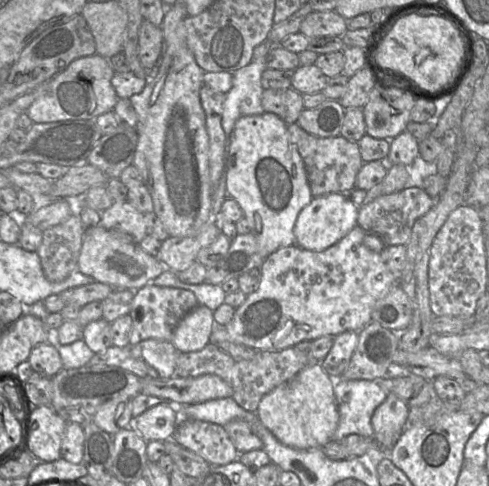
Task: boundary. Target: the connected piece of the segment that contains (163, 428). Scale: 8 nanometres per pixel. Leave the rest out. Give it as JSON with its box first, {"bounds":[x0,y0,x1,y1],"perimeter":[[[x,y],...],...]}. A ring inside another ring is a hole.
{"bounds":[135,404,180,442],"perimeter":[[[167,404],[151,406],[135,418],[137,431],[147,442],[171,438],[179,420],[180,416]]]}

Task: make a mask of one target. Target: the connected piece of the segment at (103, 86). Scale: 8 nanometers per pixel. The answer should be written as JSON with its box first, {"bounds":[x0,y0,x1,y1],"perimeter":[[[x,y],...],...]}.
{"bounds":[26,53,118,123],"perimeter":[[[95,53],[72,61],[47,83],[39,85],[39,94],[26,113],[36,123],[68,120],[95,120],[101,114],[112,111],[118,97],[111,84],[115,71],[110,61]]]}

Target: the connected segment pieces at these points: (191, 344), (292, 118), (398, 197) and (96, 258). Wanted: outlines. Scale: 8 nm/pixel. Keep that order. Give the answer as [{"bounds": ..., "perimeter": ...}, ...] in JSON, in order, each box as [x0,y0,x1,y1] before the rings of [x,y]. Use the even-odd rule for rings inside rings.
[{"bounds":[170,304,213,353],"perimeter":[[[199,304],[181,319],[170,341],[182,353],[200,350],[210,342],[213,321],[213,311]]]},{"bounds":[262,88,304,123],"perimeter":[[[293,88],[284,90],[264,89],[262,106],[265,112],[279,116],[285,123],[297,123],[304,110],[303,96]]]},{"bounds":[357,187,436,246],"perimeter":[[[407,187],[359,206],[357,225],[366,232],[377,235],[385,246],[406,245],[416,220],[425,215],[435,202],[436,199],[431,198],[423,188]]]},{"bounds":[78,224,166,290],"perimeter":[[[99,224],[88,228],[84,233],[78,270],[96,282],[108,284],[118,290],[138,290],[160,276],[166,268],[139,244],[126,241]]]}]

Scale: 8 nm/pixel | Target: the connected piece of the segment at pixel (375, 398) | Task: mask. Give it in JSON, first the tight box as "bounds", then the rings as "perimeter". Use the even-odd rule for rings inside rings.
{"bounds":[332,379,387,441],"perimeter":[[[335,379],[334,394],[339,422],[332,441],[341,441],[350,435],[372,436],[372,415],[387,393],[373,380]]]}

